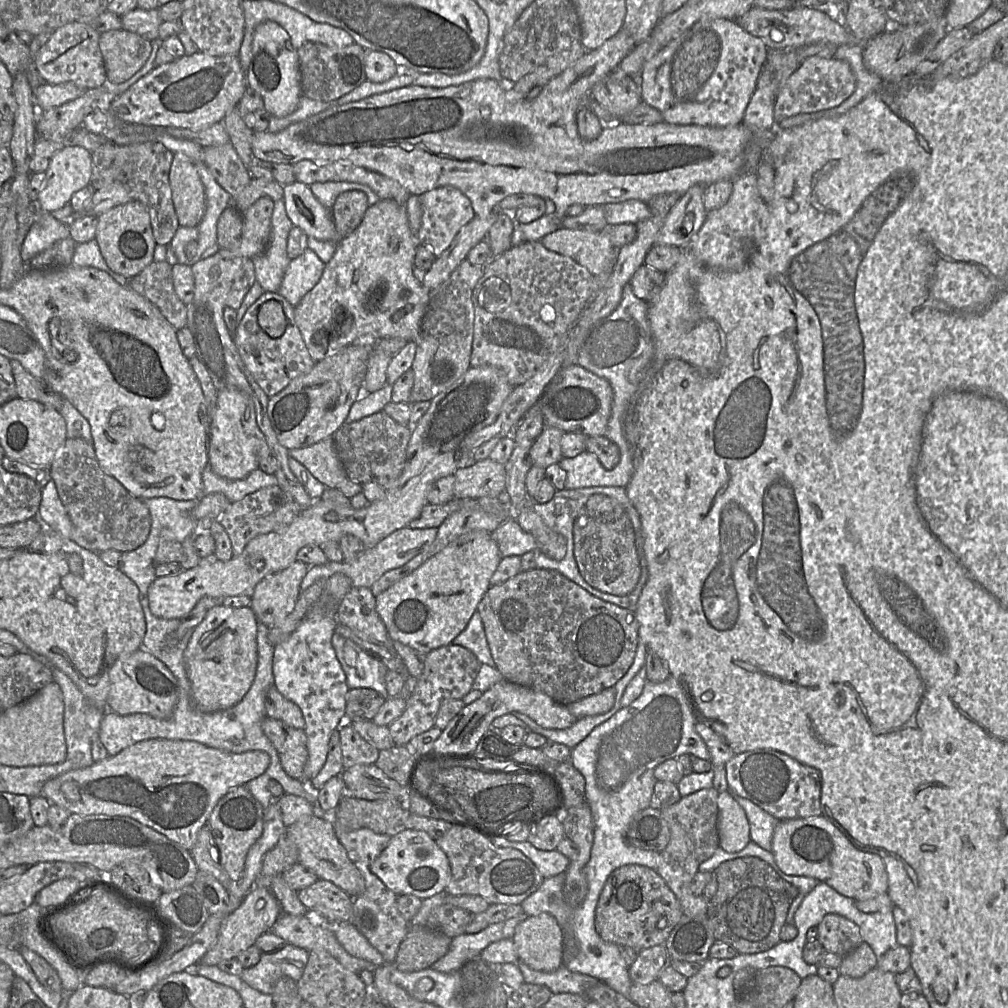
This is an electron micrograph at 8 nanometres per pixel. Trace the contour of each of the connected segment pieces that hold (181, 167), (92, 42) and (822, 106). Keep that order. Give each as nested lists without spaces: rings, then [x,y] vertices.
[[[173,154],[169,182],[179,226],[197,227],[206,211],[206,194],[194,162],[185,154]]]
[[[78,22],[68,23],[53,31],[33,59],[43,83],[73,83],[84,91],[107,84],[106,69],[99,47],[100,34],[91,26]]]
[[[810,56],[801,63],[776,92],[774,121],[797,115],[824,112],[841,105],[848,99],[856,86],[856,78],[850,65],[836,57]]]

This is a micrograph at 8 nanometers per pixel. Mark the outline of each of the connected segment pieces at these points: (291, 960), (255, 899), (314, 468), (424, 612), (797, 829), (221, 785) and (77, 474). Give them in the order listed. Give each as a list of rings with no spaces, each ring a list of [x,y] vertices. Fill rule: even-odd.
[[[287,943],[273,953],[262,953],[260,961],[253,967],[245,968],[241,978],[252,988],[272,995],[278,979],[289,976],[299,981],[307,964],[309,952]]]
[[[255,886],[242,903],[224,917],[216,942],[198,965],[218,965],[222,961],[237,958],[241,952],[256,945],[257,938],[269,931],[282,913],[284,912],[270,888]]]
[[[325,438],[304,448],[288,450],[288,455],[301,463],[326,488],[336,488],[348,479],[333,438]]]
[[[470,531],[410,575],[375,597],[376,611],[392,641],[424,654],[448,644],[466,628],[503,556],[490,532]]]
[[[822,815],[779,820],[772,837],[771,853],[783,873],[815,878],[855,901],[887,893],[888,877],[883,860],[876,854],[857,849]]]
[[[149,739],[89,767],[72,770],[47,781],[41,795],[50,805],[58,805],[74,814],[130,817],[191,851],[199,831],[207,826],[218,801],[231,789],[246,785],[262,775],[269,763],[269,755],[260,750],[231,753],[191,740]]]
[[[67,438],[56,453],[49,470],[72,523],[95,547],[97,553],[105,550],[123,553],[135,550],[145,543],[151,526],[147,506],[102,470],[91,442]]]

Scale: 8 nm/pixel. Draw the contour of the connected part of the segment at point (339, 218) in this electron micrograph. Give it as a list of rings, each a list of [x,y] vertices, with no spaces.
[[[361,191],[340,193],[331,209],[337,233],[341,237],[352,233],[362,222],[369,206],[367,195]]]

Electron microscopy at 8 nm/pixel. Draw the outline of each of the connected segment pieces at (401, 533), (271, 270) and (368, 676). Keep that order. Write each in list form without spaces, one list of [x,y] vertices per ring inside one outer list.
[[[404,527],[398,529],[379,542],[375,547],[366,549],[353,562],[331,562],[324,565],[308,567],[307,573],[301,583],[300,590],[306,590],[319,580],[327,580],[335,573],[341,573],[349,578],[351,587],[370,588],[385,572],[399,568],[409,562],[412,558],[429,548],[435,541],[437,528],[413,529]]]
[[[283,198],[275,201],[271,217],[271,234],[269,245],[263,254],[252,259],[254,264],[255,280],[266,292],[278,293],[284,274],[290,264],[291,259],[287,254],[287,239],[293,226],[294,225],[286,213]]]
[[[334,632],[331,642],[349,689],[371,688],[384,700],[389,698],[385,683],[388,669],[382,662],[337,632]]]

